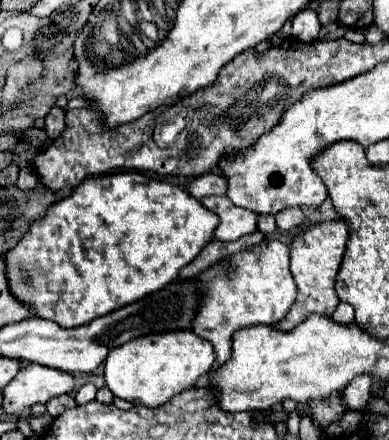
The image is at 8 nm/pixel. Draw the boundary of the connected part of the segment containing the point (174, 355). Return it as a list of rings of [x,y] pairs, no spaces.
[[[154,332],[108,352],[104,362],[104,380],[116,398],[148,408],[162,406],[174,394],[192,388],[194,382],[214,366],[214,348],[204,338],[190,332]]]

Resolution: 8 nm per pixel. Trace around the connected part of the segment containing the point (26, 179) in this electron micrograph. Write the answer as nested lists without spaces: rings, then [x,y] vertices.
[[[28,167],[20,168],[17,180],[17,186],[19,188],[22,188],[22,190],[35,188],[37,181],[37,174],[33,169]]]

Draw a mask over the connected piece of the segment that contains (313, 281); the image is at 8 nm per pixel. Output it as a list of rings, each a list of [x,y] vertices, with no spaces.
[[[332,220],[332,222],[316,222],[308,228],[302,228],[300,234],[296,234],[290,240],[290,270],[298,286],[298,296],[294,300],[294,306],[286,314],[286,320],[280,320],[276,326],[278,330],[286,332],[304,322],[310,314],[322,314],[332,316],[336,306],[340,304],[334,280],[344,256],[344,248],[348,242],[348,224],[344,220]]]

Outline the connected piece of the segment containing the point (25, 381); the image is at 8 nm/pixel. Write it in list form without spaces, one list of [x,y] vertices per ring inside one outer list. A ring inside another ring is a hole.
[[[26,364],[18,376],[2,390],[2,410],[6,414],[22,414],[32,404],[46,404],[50,398],[74,390],[74,376],[62,370]]]

